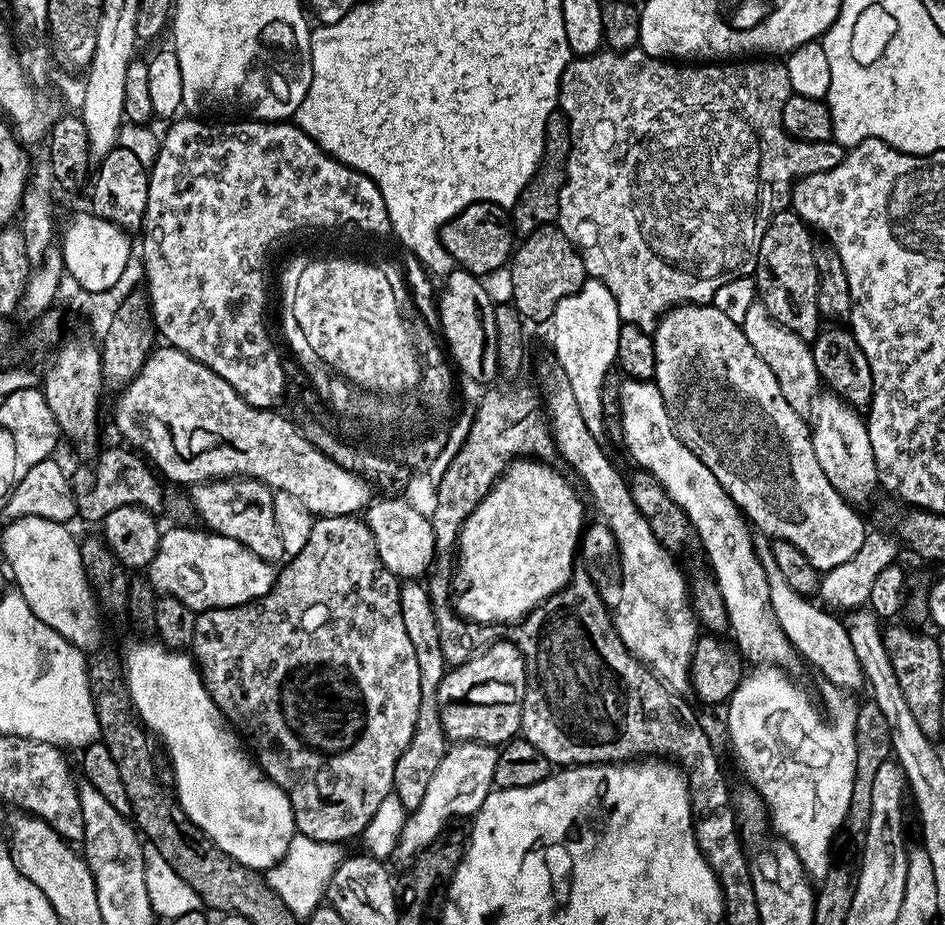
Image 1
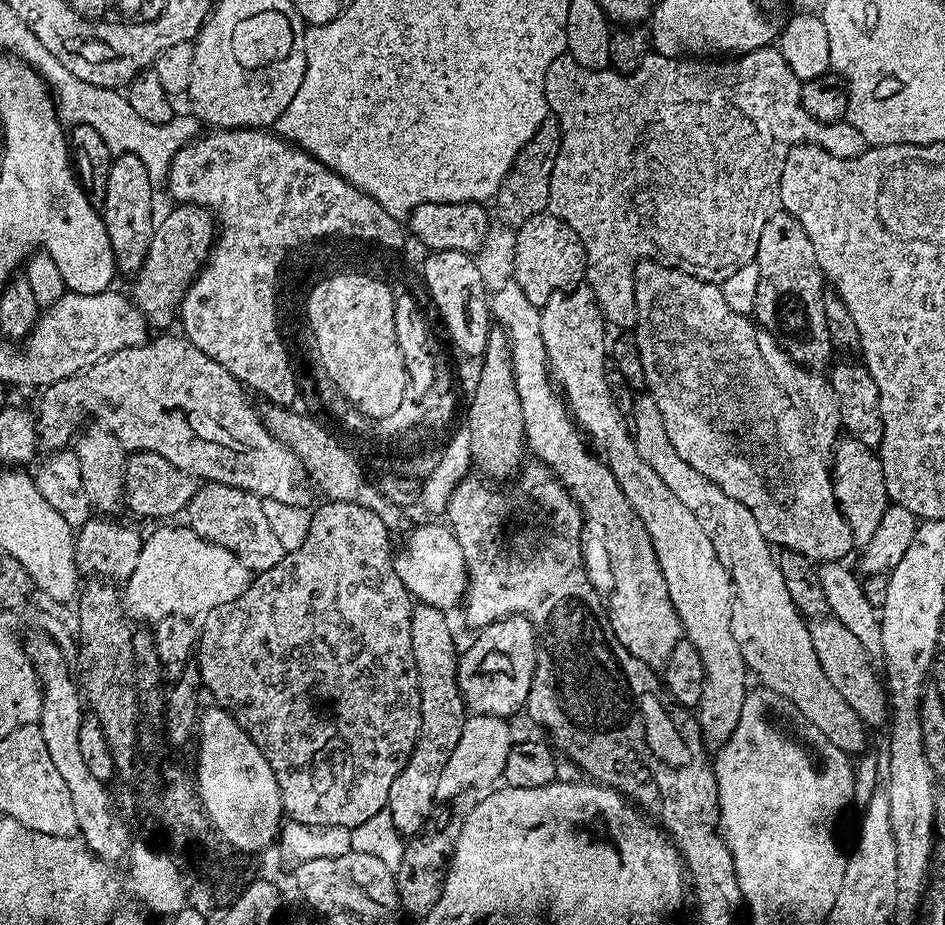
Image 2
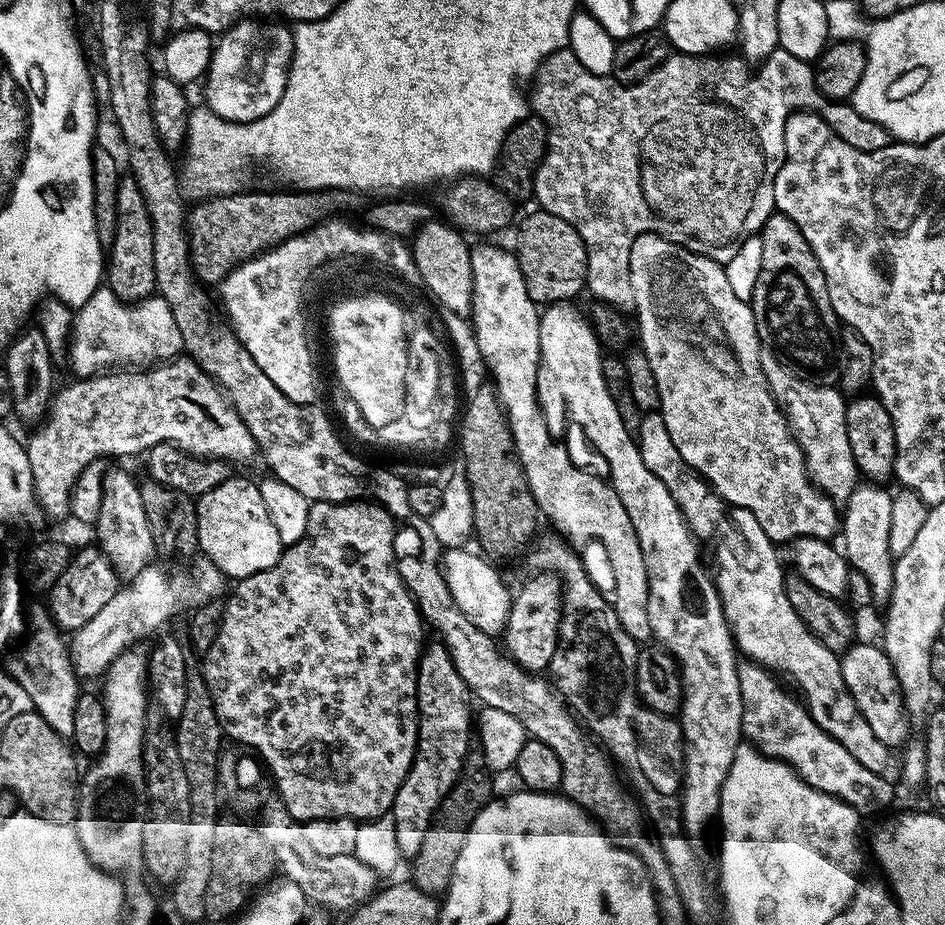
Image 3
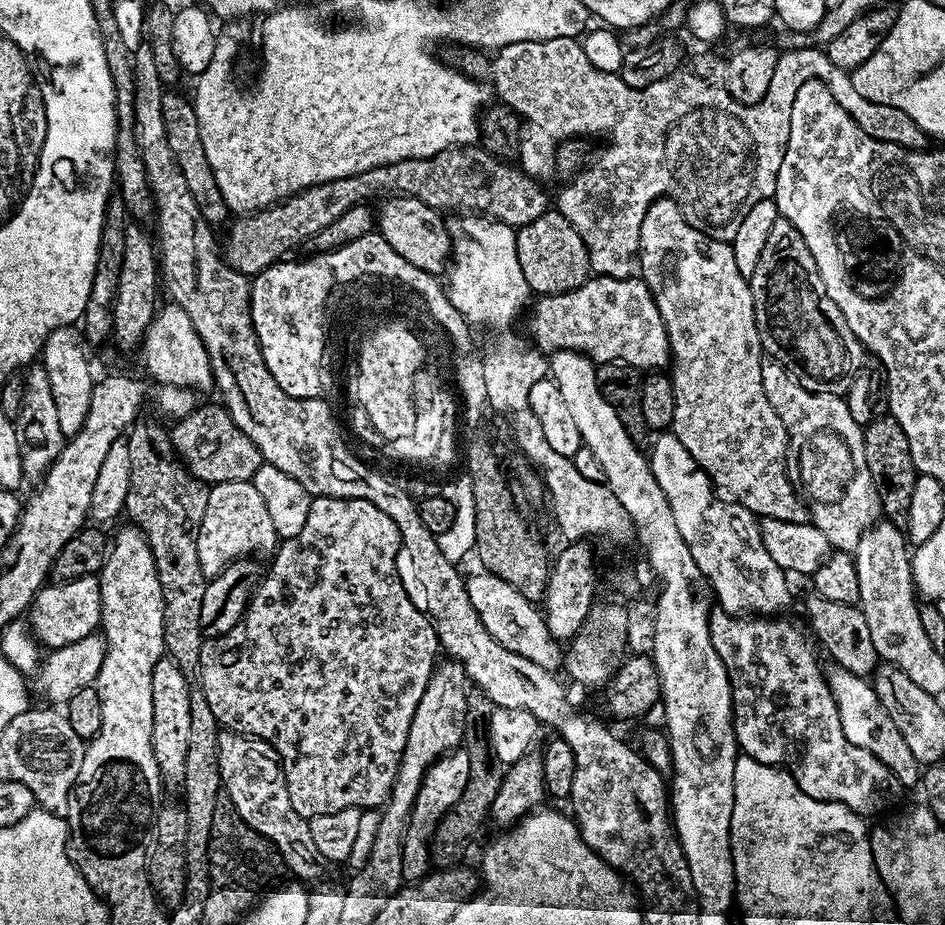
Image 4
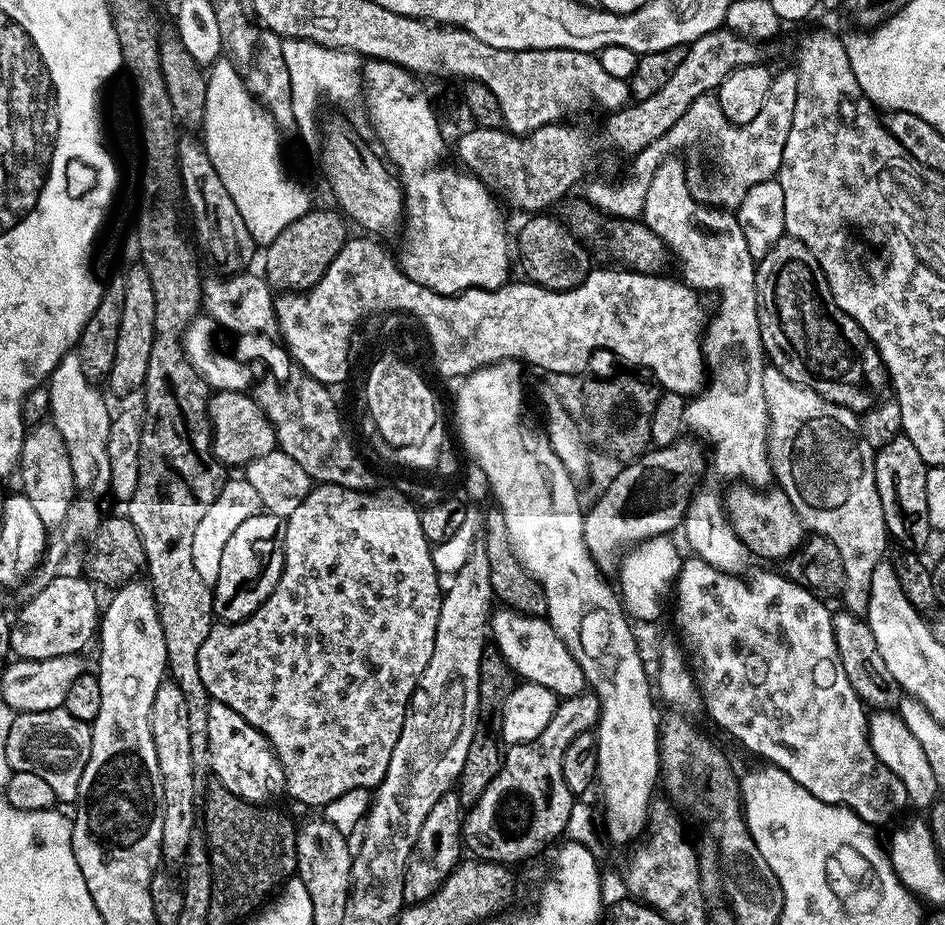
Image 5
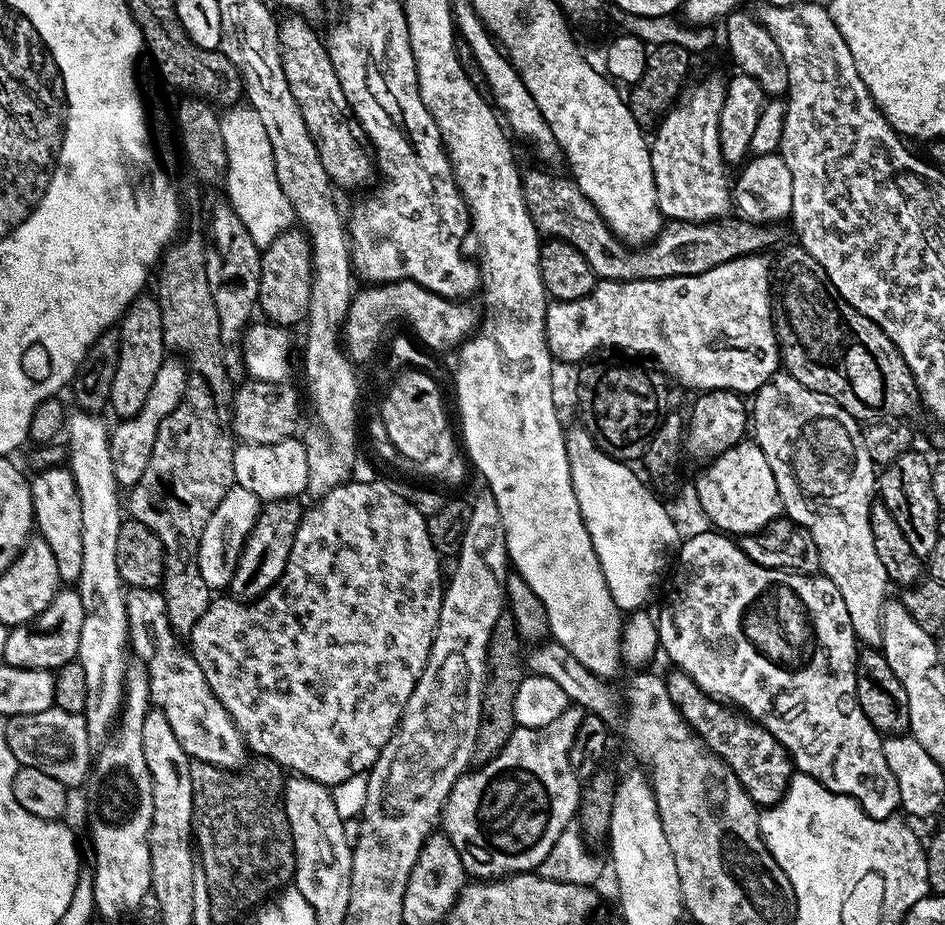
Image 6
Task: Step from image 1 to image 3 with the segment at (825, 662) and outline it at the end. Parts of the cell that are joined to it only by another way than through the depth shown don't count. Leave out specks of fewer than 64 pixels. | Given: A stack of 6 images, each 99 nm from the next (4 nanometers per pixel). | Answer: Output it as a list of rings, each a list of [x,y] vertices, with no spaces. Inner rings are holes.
[[[853,643],[840,656],[840,673],[846,682],[848,693],[854,698],[862,718],[866,718],[870,730],[878,734],[878,738],[887,748],[899,749],[909,739],[907,736],[910,717],[904,706],[904,698],[900,695],[900,683],[894,674],[894,666],[884,653],[883,647],[876,645],[875,648],[872,644],[860,643]]]

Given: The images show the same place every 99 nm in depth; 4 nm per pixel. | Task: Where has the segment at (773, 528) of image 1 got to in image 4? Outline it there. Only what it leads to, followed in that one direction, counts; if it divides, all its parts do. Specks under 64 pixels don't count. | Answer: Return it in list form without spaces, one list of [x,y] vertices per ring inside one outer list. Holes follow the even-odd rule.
[[[661,198],[654,201],[646,210],[646,218],[642,218],[640,227],[640,243],[638,245],[638,276],[644,281],[654,302],[658,306],[658,314],[664,319],[666,334],[668,335],[668,346],[670,349],[670,375],[672,377],[672,393],[674,394],[674,418],[670,431],[690,450],[690,458],[698,462],[698,466],[712,480],[712,486],[716,493],[717,501],[728,506],[745,508],[753,517],[766,520],[781,520],[782,522],[809,523],[808,509],[804,501],[800,499],[797,489],[790,482],[786,471],[788,458],[788,435],[782,426],[782,418],[770,406],[770,398],[766,398],[766,390],[762,390],[762,349],[760,346],[760,335],[754,318],[754,302],[752,301],[752,286],[742,274],[739,273],[735,262],[734,250],[731,243],[723,240],[713,240],[704,235],[694,226],[690,226],[684,220],[684,214],[680,212],[680,206],[671,198]]]

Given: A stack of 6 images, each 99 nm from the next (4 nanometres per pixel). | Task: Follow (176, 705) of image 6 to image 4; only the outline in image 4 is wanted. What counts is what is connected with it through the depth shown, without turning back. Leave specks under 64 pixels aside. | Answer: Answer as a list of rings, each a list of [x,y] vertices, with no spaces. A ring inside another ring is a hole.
[[[221,731],[218,738],[218,770],[223,795],[231,800],[247,825],[275,845],[287,871],[289,868],[301,881],[320,877],[328,867],[328,861],[318,854],[307,817],[291,805],[285,772],[280,767],[280,756],[274,746],[256,736]]]

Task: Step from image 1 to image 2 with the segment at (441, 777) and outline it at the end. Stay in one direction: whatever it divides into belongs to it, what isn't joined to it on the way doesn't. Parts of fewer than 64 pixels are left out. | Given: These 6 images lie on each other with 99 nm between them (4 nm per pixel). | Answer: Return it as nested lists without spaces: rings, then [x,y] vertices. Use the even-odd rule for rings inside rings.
[[[472,714],[465,719],[462,734],[458,738],[458,746],[454,746],[454,754],[450,754],[442,772],[442,778],[438,780],[436,795],[441,801],[452,800],[467,788],[485,787],[484,789],[487,789],[503,777],[506,754],[510,754],[514,743],[512,728],[508,724],[511,723],[502,716]]]

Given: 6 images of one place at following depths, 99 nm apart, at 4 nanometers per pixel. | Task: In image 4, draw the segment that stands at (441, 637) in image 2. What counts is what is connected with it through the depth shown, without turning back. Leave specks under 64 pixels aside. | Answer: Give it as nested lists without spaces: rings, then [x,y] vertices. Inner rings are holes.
[[[453,750],[445,752],[443,756],[436,759],[426,770],[426,774],[422,778],[422,786],[418,790],[418,798],[412,807],[412,813],[408,819],[408,825],[404,831],[404,841],[402,842],[402,874],[405,881],[415,882],[424,879],[429,875],[432,863],[432,839],[438,830],[438,822],[442,822],[442,818],[446,814],[446,810],[450,806],[454,806],[454,802],[458,802],[458,798],[462,798],[462,790],[466,790],[466,782],[470,779],[470,754],[466,754],[462,750]]]

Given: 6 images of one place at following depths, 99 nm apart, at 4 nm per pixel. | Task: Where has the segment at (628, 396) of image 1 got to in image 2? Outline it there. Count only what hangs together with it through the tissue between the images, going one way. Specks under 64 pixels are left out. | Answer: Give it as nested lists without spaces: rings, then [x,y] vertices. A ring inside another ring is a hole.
[[[640,394],[636,405],[632,408],[630,428],[634,433],[638,454],[674,490],[674,498],[698,518],[702,530],[706,530],[706,538],[714,542],[716,556],[732,579],[732,633],[734,642],[738,642],[738,650],[742,650],[742,658],[756,676],[772,692],[792,700],[792,704],[821,732],[828,736],[833,749],[844,754],[860,754],[865,751],[864,743],[868,736],[866,726],[850,710],[850,706],[830,686],[830,678],[822,672],[818,662],[818,654],[814,654],[814,642],[808,633],[809,625],[805,617],[790,602],[790,593],[786,590],[786,582],[782,582],[782,570],[773,545],[758,530],[758,522],[754,522],[754,514],[742,502],[730,498],[717,484],[710,482],[698,470],[694,470],[670,446],[670,438],[666,438],[666,426],[662,426],[662,414],[651,396]]]

